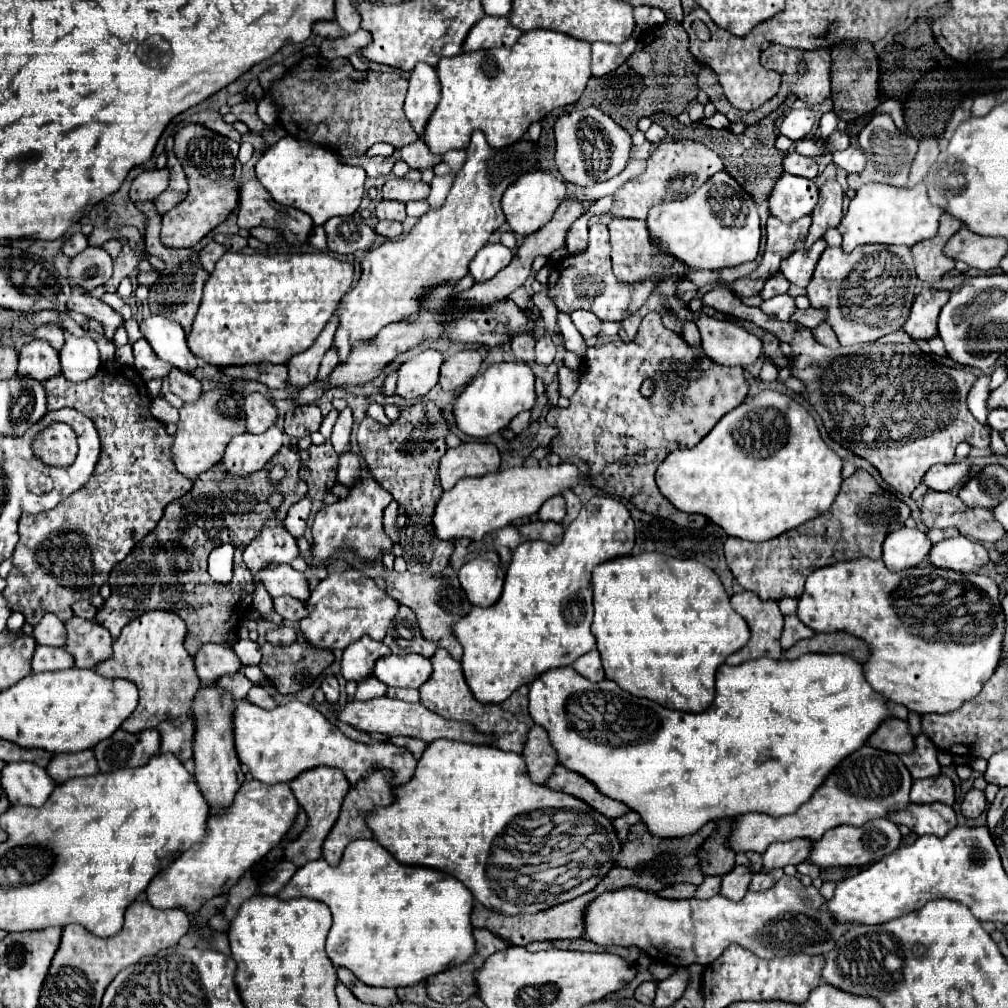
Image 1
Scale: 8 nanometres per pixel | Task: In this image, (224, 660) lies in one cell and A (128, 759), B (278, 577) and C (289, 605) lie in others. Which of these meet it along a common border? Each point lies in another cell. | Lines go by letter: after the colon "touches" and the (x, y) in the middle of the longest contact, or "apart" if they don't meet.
A: apart
B: apart
C: apart

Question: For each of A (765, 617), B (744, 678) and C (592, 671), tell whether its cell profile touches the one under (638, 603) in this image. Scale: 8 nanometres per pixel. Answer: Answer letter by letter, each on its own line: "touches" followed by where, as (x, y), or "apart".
A: touches (746, 624)
B: touches (667, 706)
C: touches (601, 662)

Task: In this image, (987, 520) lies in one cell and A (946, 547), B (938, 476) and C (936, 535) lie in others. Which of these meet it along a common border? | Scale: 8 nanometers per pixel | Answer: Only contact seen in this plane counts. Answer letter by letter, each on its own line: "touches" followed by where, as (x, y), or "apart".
A: touches (969, 538)
B: touches (939, 490)
C: touches (937, 527)

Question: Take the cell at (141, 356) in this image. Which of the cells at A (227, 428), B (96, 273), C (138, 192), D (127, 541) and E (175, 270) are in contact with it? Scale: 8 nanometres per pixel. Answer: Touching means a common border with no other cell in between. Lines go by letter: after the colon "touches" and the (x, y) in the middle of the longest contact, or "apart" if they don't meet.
A: apart
B: apart
C: apart
D: touches (139, 373)
E: apart

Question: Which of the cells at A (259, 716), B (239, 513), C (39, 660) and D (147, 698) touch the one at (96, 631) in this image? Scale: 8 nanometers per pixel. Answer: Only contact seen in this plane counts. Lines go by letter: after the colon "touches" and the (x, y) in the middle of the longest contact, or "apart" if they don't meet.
A: apart
B: touches (104, 628)
C: touches (70, 654)
D: touches (107, 658)

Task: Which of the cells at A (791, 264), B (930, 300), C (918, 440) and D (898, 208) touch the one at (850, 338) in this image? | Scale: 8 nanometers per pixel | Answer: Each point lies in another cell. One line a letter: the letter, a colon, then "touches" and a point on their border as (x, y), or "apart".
A: touches (815, 266)
B: touches (909, 312)
C: touches (873, 340)
D: touches (874, 243)

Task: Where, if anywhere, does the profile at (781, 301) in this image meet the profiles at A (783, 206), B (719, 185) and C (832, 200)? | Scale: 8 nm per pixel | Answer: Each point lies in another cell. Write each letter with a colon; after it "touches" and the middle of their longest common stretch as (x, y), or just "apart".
A: apart
B: apart
C: apart

